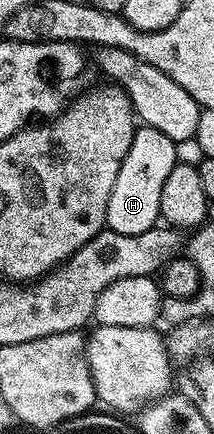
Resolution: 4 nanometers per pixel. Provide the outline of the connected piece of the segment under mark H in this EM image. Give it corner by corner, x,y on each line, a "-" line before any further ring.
143,124
136,129
133,144
129,144
125,160
121,160
121,172
117,172
113,192
109,192
106,229
125,236
137,236
146,230
156,229
160,221
161,188
165,188
165,180
177,164
175,145
173,139
157,128

